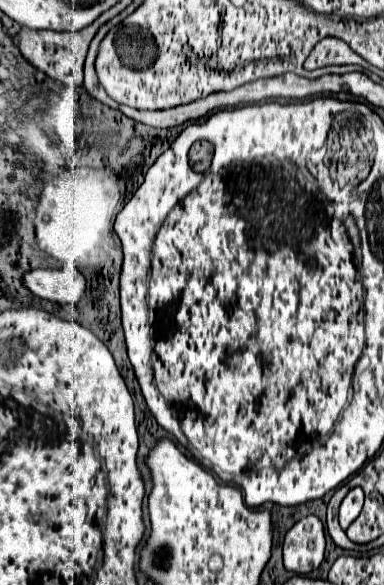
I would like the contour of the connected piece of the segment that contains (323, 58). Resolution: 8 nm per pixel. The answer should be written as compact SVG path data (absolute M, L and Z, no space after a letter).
M323 38L311 50L305 60L305 70L323 68L329 64L359 64L365 68L365 60L351 50L351 46L339 38Z

